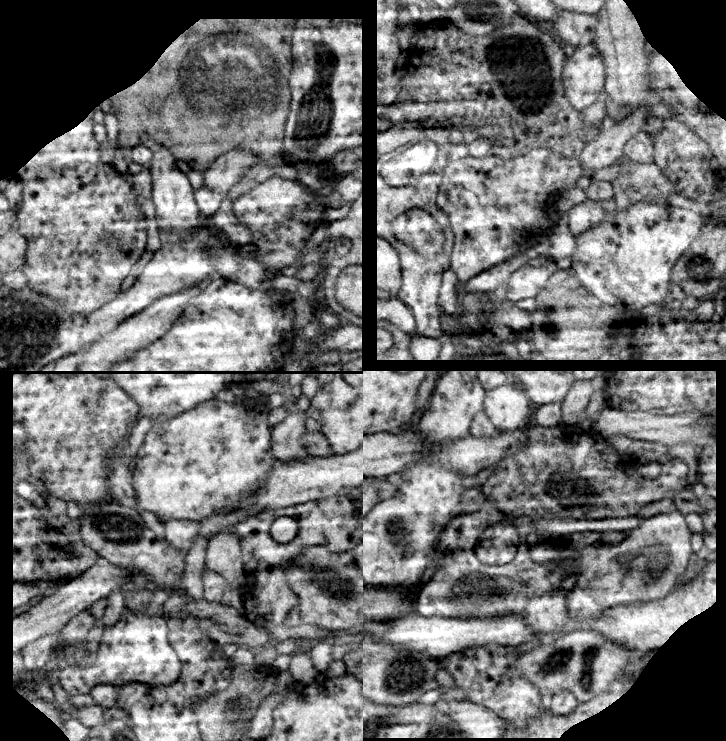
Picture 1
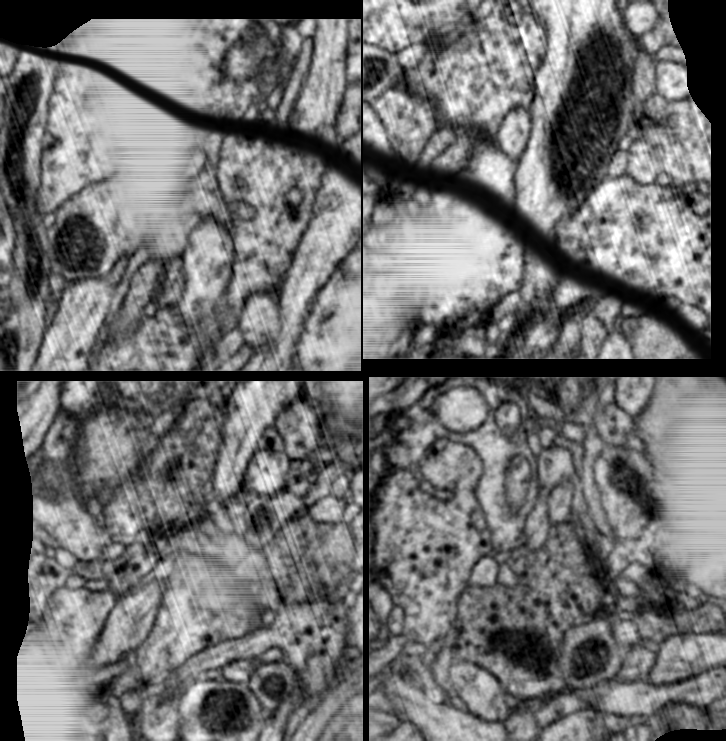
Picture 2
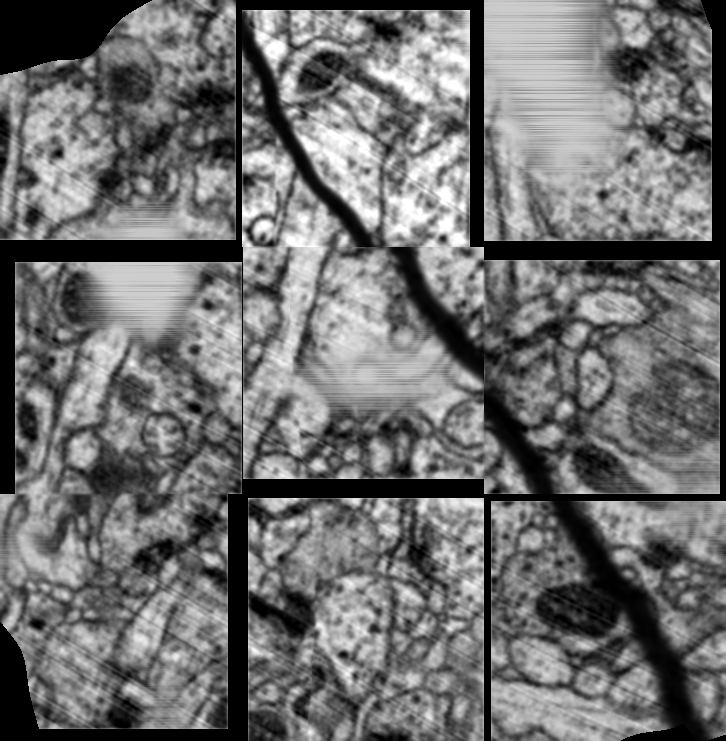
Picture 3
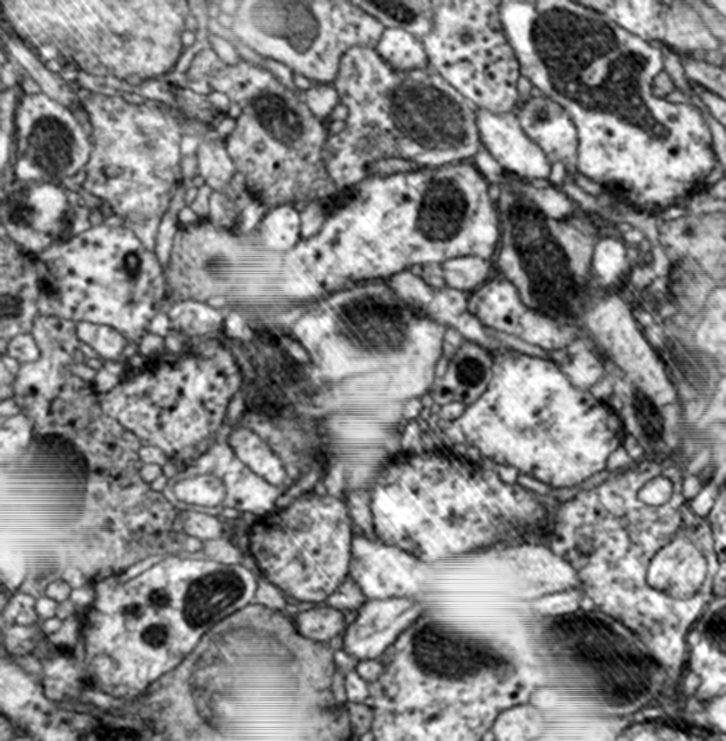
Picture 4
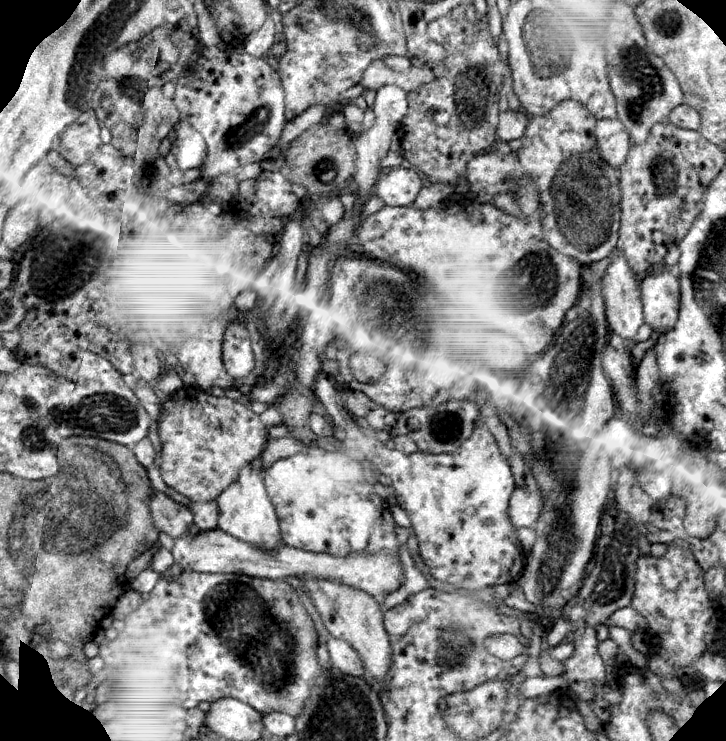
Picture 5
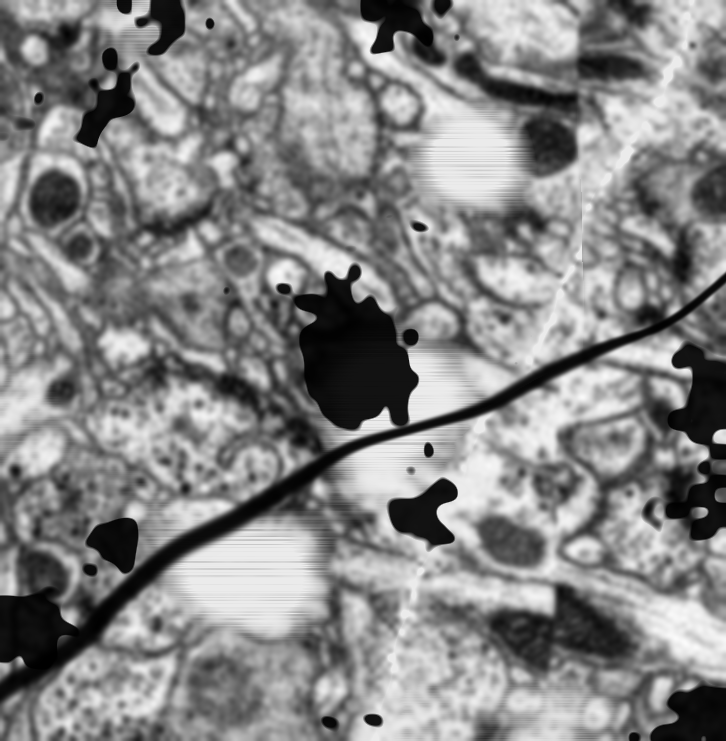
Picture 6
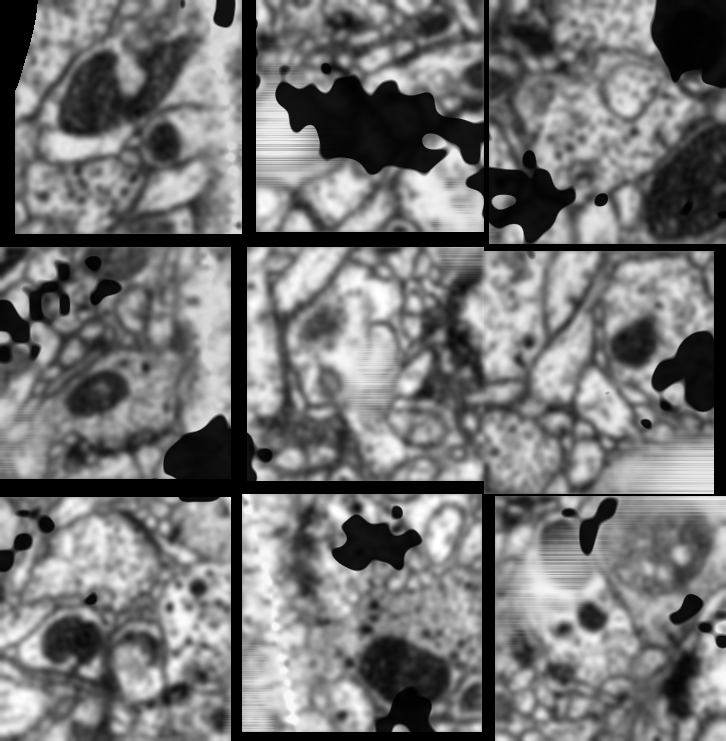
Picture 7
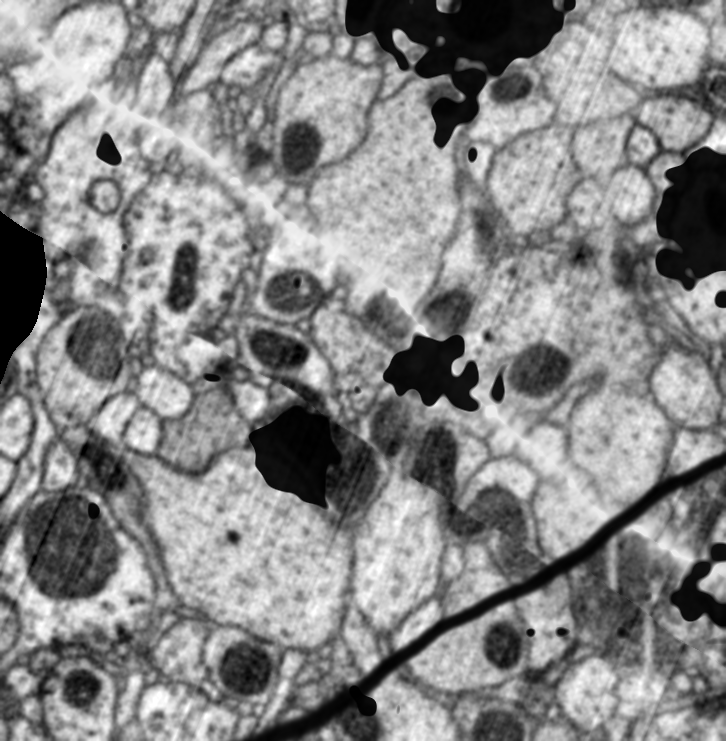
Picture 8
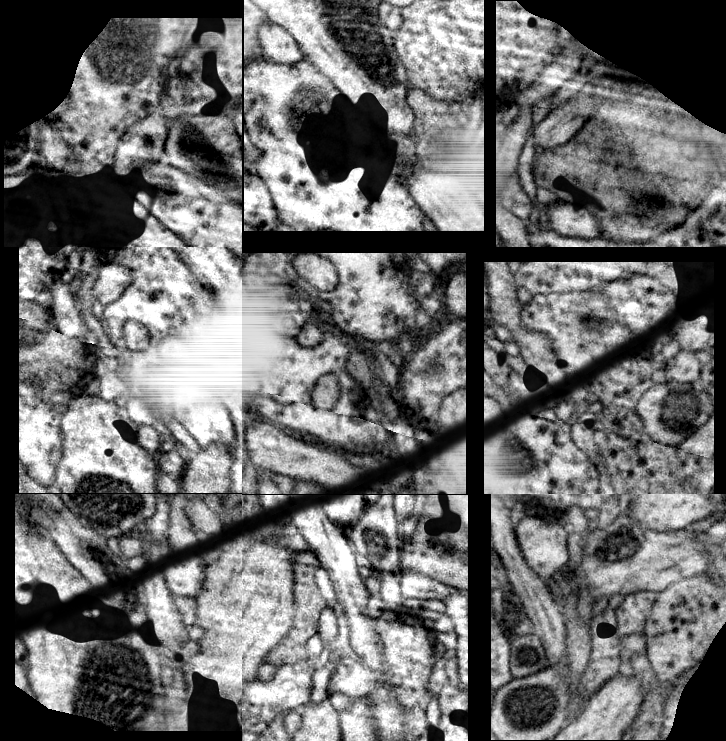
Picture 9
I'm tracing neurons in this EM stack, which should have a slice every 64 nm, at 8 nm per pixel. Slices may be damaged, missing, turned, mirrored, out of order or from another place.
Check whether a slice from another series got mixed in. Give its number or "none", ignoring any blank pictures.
8

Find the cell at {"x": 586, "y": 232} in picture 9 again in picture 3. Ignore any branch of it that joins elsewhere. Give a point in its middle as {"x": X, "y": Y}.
{"x": 594, "y": 376}

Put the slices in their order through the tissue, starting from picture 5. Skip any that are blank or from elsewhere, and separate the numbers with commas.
5, 4, 7, 1, 3, 2, 6, 9

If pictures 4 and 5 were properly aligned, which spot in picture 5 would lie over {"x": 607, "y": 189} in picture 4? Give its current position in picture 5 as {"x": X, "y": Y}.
{"x": 661, "y": 385}

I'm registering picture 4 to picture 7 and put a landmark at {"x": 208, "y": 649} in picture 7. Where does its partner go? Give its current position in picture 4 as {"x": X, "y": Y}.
{"x": 74, "y": 281}

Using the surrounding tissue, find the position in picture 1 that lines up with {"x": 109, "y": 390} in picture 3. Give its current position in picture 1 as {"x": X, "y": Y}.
{"x": 477, "y": 614}

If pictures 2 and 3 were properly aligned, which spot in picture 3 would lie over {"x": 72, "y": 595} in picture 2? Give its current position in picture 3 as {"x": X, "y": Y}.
{"x": 73, "y": 624}

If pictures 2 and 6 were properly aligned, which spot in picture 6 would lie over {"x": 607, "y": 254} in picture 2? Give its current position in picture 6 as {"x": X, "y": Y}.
{"x": 443, "y": 655}

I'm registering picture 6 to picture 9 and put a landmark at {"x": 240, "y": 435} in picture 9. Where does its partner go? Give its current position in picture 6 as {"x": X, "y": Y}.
{"x": 487, "y": 289}

